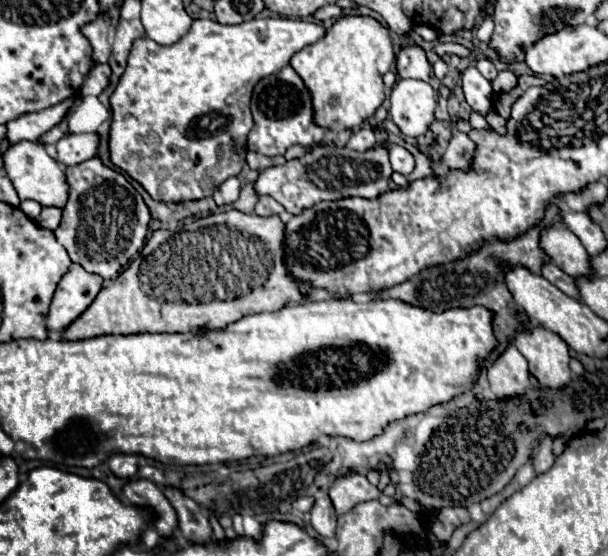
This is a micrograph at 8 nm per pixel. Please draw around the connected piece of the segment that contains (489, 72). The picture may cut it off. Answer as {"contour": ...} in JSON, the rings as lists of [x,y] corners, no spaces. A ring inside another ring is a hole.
{"contour":[[[480,56],[480,58],[476,60],[476,68],[482,72],[482,76],[484,76],[486,80],[494,80],[494,78],[498,76],[496,66],[494,66],[488,58],[484,58],[484,56]]]}

